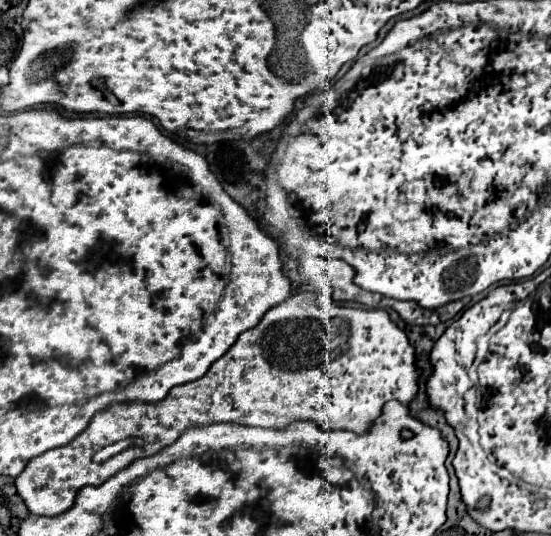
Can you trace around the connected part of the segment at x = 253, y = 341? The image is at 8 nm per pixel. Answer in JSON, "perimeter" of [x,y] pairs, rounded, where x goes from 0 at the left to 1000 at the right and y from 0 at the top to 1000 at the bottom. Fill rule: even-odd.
{"perimeter":[[[537,547],[512,562],[512,569],[490,576],[490,584],[483,584],[483,591],[475,591],[475,599],[468,603],[468,614],[439,621],[439,629],[432,629],[432,636],[417,647],[417,659],[410,659],[403,674],[388,674],[381,696],[374,696],[367,711],[316,722],[301,748],[290,748],[290,756],[207,756],[192,763],[192,771],[178,771],[178,778],[171,778],[171,785],[163,785],[163,793],[156,797],[156,808],[145,808],[134,823],[127,823],[127,830],[62,853],[29,890],[29,912],[54,957],[91,965],[109,961],[131,946],[138,920],[152,905],[181,905],[196,890],[236,868],[243,856],[287,845],[301,830],[316,826],[323,812],[341,797],[367,797],[403,785],[512,800],[530,785],[563,782],[577,785],[577,793],[584,793],[584,800],[592,804],[635,800],[642,808],[661,808],[672,789],[690,774],[690,763],[701,748],[719,744],[740,756],[751,744],[759,729],[759,700],[762,696],[751,685],[751,651],[744,647],[737,621],[708,599],[697,576],[632,576],[606,569],[603,558],[599,573],[581,573],[574,569],[574,554],[566,547]],[[218,819],[250,819],[258,826],[236,830],[232,838],[192,856],[189,864],[167,860],[178,838]]]}

